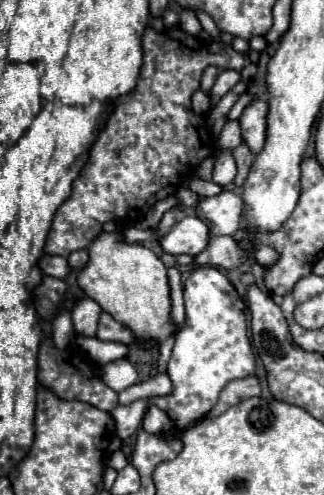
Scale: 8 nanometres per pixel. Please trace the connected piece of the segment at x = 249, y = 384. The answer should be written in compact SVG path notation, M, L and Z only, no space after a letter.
M248 376L242 380L230 380L224 390L220 392L220 398L216 402L216 406L206 414L206 418L216 418L222 412L226 412L230 406L238 404L240 400L252 398L252 396L260 396L260 384L256 376Z

